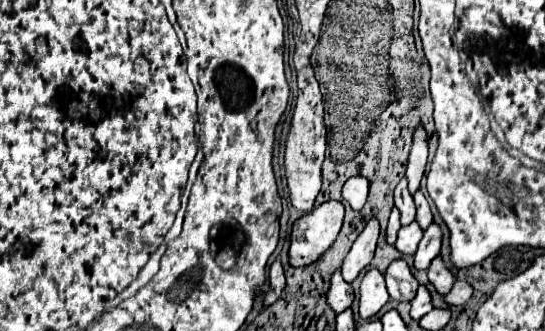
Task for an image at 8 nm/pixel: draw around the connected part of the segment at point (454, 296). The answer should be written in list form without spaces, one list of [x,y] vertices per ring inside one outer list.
[[[455,281],[453,289],[443,299],[445,299],[445,303],[449,307],[457,307],[457,305],[465,305],[469,301],[471,293],[473,293],[473,289],[471,289],[471,285],[467,281]]]

